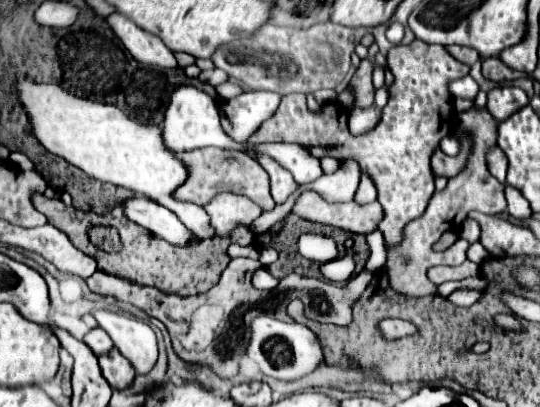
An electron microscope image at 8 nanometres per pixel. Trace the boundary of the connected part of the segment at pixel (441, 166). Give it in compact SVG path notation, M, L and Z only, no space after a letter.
M464 132L457 133L456 137L461 144L461 149L457 156L446 157L446 155L442 155L440 149L436 149L436 153L432 155L432 173L434 173L434 177L450 179L450 177L458 175L465 167L472 150L472 139L469 134Z

